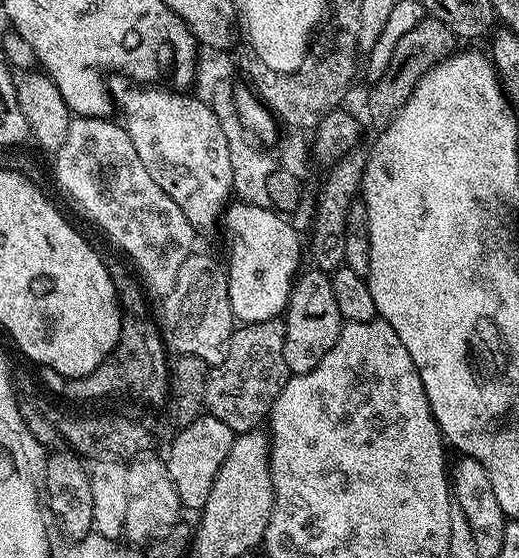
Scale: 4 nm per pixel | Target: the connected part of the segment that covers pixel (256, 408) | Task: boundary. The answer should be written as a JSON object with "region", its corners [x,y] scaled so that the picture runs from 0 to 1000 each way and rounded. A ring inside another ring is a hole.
{"region":[[[543,575],[476,579],[470,590],[455,590],[447,597],[432,647],[424,647],[424,654],[405,658],[395,735],[424,754],[432,754],[432,762],[439,762],[439,769],[447,769],[455,776],[487,772],[503,760],[497,758],[503,751],[507,756],[518,746],[532,711],[539,711],[539,697],[547,697],[551,681],[561,674],[555,654],[547,647],[549,595],[551,582]]]}

